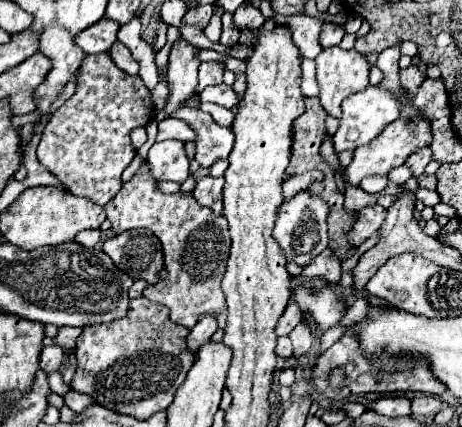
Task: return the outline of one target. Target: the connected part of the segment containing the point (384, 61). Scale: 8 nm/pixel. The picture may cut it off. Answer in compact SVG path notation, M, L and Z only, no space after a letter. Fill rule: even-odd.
M400 43L388 47L386 51L380 53L378 57L378 67L384 71L384 79L380 85L388 87L388 89L400 89L400 81L398 81L398 59L400 59Z

